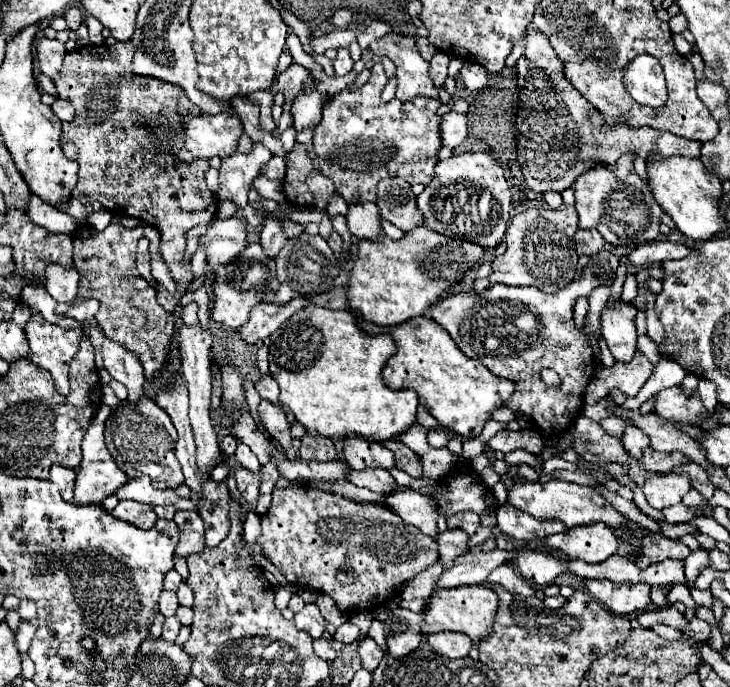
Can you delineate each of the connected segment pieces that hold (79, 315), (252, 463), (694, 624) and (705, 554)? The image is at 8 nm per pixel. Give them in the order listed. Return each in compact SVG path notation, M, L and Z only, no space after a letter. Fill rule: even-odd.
M84 300L80 306L70 308L68 316L74 318L74 320L78 320L78 322L88 322L88 320L92 320L96 316L98 308L100 308L98 300Z
M238 442L238 450L236 450L236 460L248 470L248 472L260 472L260 462L258 462L258 458L252 454L252 450L246 446L246 444L242 444L242 442Z
M694 618L692 622L690 622L690 626L688 628L684 628L682 630L686 636L690 636L690 638L694 638L694 640L700 640L700 642L710 642L710 626L708 626L708 622L704 622L704 620L700 620L700 618Z
M696 550L692 552L686 560L684 560L684 570L686 570L686 580L688 584L692 584L698 574L710 566L710 552L708 550Z

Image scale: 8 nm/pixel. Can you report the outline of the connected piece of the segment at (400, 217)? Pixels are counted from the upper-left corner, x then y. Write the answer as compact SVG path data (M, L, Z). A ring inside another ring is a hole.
M384 178L378 184L378 208L384 220L392 222L396 228L410 232L422 226L424 218L416 208L416 196L410 184L402 178Z

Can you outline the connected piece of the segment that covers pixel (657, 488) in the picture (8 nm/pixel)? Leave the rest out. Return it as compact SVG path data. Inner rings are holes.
M654 474L650 476L644 486L644 496L648 504L656 510L664 510L668 506L680 504L682 496L690 490L690 480L682 474Z

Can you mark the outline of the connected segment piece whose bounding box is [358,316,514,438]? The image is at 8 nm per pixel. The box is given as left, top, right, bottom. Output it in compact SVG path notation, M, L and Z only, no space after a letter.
M416 316L396 330L386 330L376 324L368 324L362 318L358 320L362 332L376 336L376 334L390 334L396 344L396 354L388 358L382 378L390 390L412 388L418 392L420 404L446 428L458 432L464 438L474 438L480 434L488 414L502 404L514 392L514 382L504 380L488 372L488 368L460 352L454 344L450 334L434 320L426 316Z

